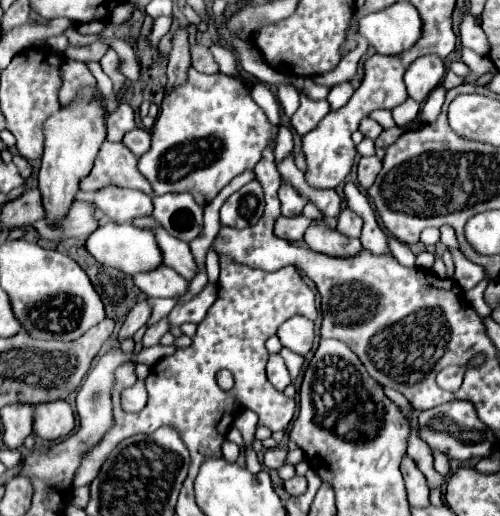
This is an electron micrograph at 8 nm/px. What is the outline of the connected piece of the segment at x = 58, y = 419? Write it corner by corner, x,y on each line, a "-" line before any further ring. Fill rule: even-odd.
66,400
46,402
36,406
36,420
34,420
34,432
42,440
58,440
70,436
70,432
76,426
74,410

